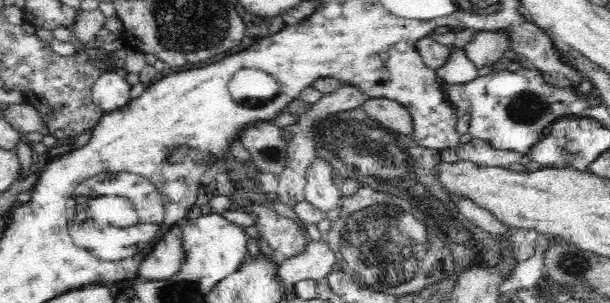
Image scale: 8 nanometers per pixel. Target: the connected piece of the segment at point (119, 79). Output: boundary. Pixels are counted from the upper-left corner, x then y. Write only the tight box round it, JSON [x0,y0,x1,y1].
[92,70,132,113]

